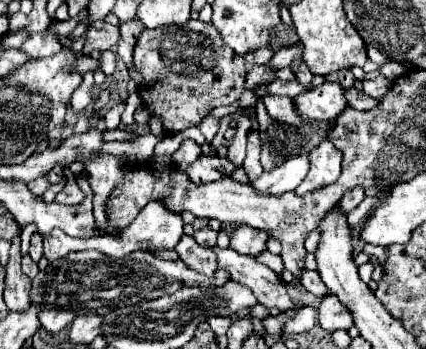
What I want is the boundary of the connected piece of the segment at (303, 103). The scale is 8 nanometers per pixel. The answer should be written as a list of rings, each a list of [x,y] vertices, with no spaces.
[[[338,81],[322,83],[294,99],[298,113],[306,121],[330,121],[336,119],[346,107],[346,89]]]

